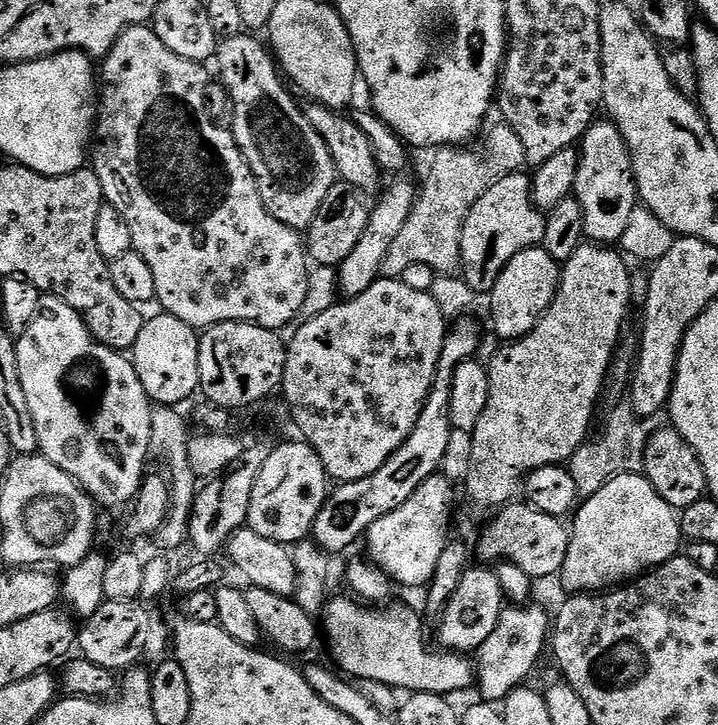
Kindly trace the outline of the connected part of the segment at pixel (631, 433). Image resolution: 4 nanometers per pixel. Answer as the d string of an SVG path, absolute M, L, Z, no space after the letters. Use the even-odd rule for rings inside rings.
M631 406L616 408L604 420L604 429L584 441L576 453L566 461L570 478L574 478L574 486L578 486L581 498L598 493L611 479L618 475L634 475L643 473L646 442L652 436L654 428L647 419L637 416Z

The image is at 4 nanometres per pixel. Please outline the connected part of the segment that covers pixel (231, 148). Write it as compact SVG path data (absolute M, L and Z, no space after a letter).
M148 26L127 28L116 39L107 56L103 57L101 64L104 65L101 68L99 65L98 68L98 115L94 125L94 147L90 152L90 164L102 186L106 203L114 206L114 210L124 216L126 226L130 226L134 251L146 258L146 266L150 266L150 271L154 274L156 300L164 307L161 309L197 330L213 328L216 324L257 324L263 328L279 330L282 326L293 323L306 298L310 261L306 255L305 241L297 229L278 222L278 218L269 214L262 202L258 182L231 131L227 127L219 128L208 117L208 112L204 109L204 96L200 93L200 87L208 80L204 73L205 65L195 60L178 58L178 54L166 50L158 34L154 34Z

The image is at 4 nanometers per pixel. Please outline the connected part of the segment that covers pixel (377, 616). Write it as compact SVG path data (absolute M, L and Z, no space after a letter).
M352 598L347 599L329 599L322 612L322 636L328 639L328 648L336 659L335 667L341 673L349 677L357 676L352 677L357 681L387 684L395 690L405 688L408 694L425 692L444 696L452 694L448 692L460 692L463 688L473 687L473 661L468 658L439 660L431 656L424 645L424 628L420 625L420 616L414 609L396 604L393 608L375 612L372 609L375 607L365 606Z

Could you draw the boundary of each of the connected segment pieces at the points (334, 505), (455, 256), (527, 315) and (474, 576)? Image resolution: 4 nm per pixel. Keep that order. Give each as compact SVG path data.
M460 318L449 327L444 337L442 354L432 378L430 394L422 406L422 414L418 414L418 422L414 422L414 430L410 430L410 438L402 442L402 446L389 458L382 467L374 470L366 478L358 478L354 482L337 483L328 493L322 510L312 527L311 539L317 547L327 554L344 552L356 539L363 537L378 518L386 518L390 510L398 510L426 478L437 475L448 456L448 447L452 444L454 429L450 422L450 390L454 386L454 369L462 362L473 359L480 348L480 328L469 318Z
M497 122L492 129L487 129L484 140L484 152L475 156L472 152L464 152L460 146L445 146L437 148L431 153L432 161L428 164L428 173L424 176L424 185L419 185L416 201L410 210L410 218L406 218L406 226L402 226L402 231L398 233L398 238L390 242L390 250L386 250L386 258L382 258L380 267L381 277L400 278L403 270L411 265L430 266L436 274L452 274L461 267L460 263L460 243L462 242L462 230L466 226L466 218L470 210L474 210L474 202L494 186L502 178L510 174L521 171L528 164L526 150L522 150L522 138L514 134L514 130L508 124Z
M542 246L522 250L522 254L514 254L510 262L498 274L498 282L493 286L490 293L492 299L492 328L501 336L501 341L511 342L520 340L534 330L534 326L544 317L544 311L550 306L550 302L556 296L556 287L560 284L561 265Z
M472 566L464 573L462 582L458 582L458 590L454 590L450 602L439 617L440 644L452 651L449 653L472 654L479 650L482 642L494 634L494 626L498 626L498 618L506 607L506 599L495 571L488 566L480 567L484 568Z

